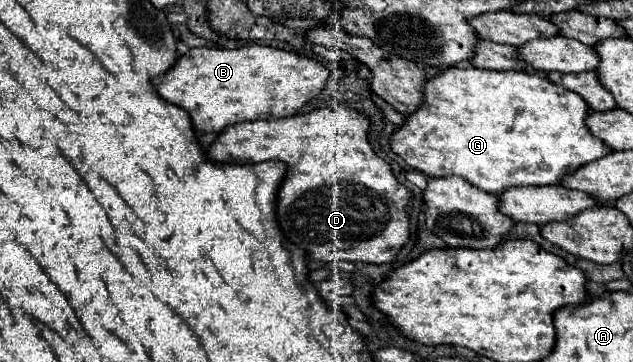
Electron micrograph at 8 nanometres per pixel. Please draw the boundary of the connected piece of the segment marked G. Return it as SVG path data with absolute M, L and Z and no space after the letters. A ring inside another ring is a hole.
M451 67L429 79L425 101L405 125L393 133L391 147L417 171L429 177L465 177L487 193L501 195L509 187L561 185L561 181L579 167L611 153L611 147L599 141L587 129L587 103L573 91L563 89L527 71L481 71L475 67Z

